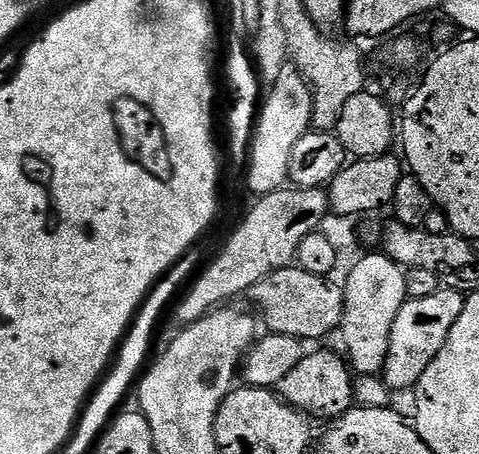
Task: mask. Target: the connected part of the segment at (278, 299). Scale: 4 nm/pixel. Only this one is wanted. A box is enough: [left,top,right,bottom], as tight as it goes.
[250,266,344,342]

